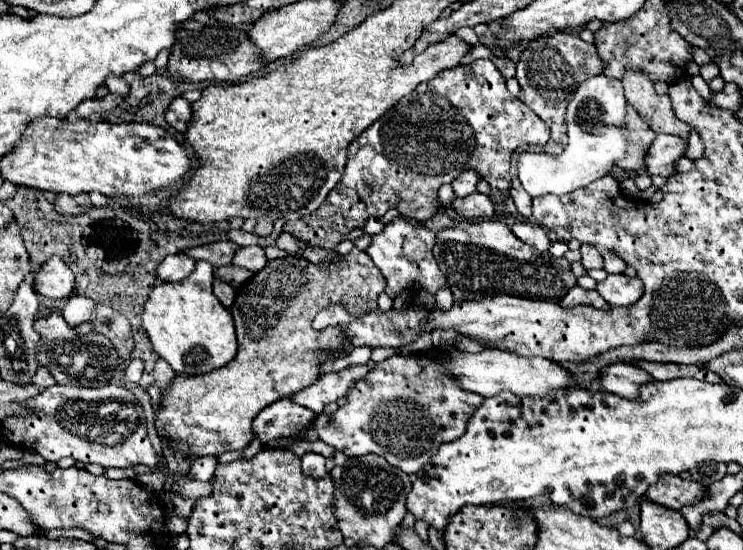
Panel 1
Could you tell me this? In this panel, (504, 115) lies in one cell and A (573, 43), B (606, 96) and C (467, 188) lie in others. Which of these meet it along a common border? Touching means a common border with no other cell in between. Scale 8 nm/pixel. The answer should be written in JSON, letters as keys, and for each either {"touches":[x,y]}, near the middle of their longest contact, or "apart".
{"A":{"touches":[539,117]},"B":{"touches":[530,146]},"C":{"touches":[468,169]}}

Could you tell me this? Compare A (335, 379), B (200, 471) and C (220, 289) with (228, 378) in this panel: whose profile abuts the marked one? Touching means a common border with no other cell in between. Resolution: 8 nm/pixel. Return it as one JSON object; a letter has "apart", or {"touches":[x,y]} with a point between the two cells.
{"A":{"touches":[309,385]},"B":{"touches":[205,455]},"C":{"touches":[234,299]}}

